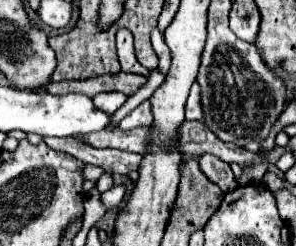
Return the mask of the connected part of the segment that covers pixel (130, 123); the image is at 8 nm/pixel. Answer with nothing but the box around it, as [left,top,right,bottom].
[119,99,153,131]

